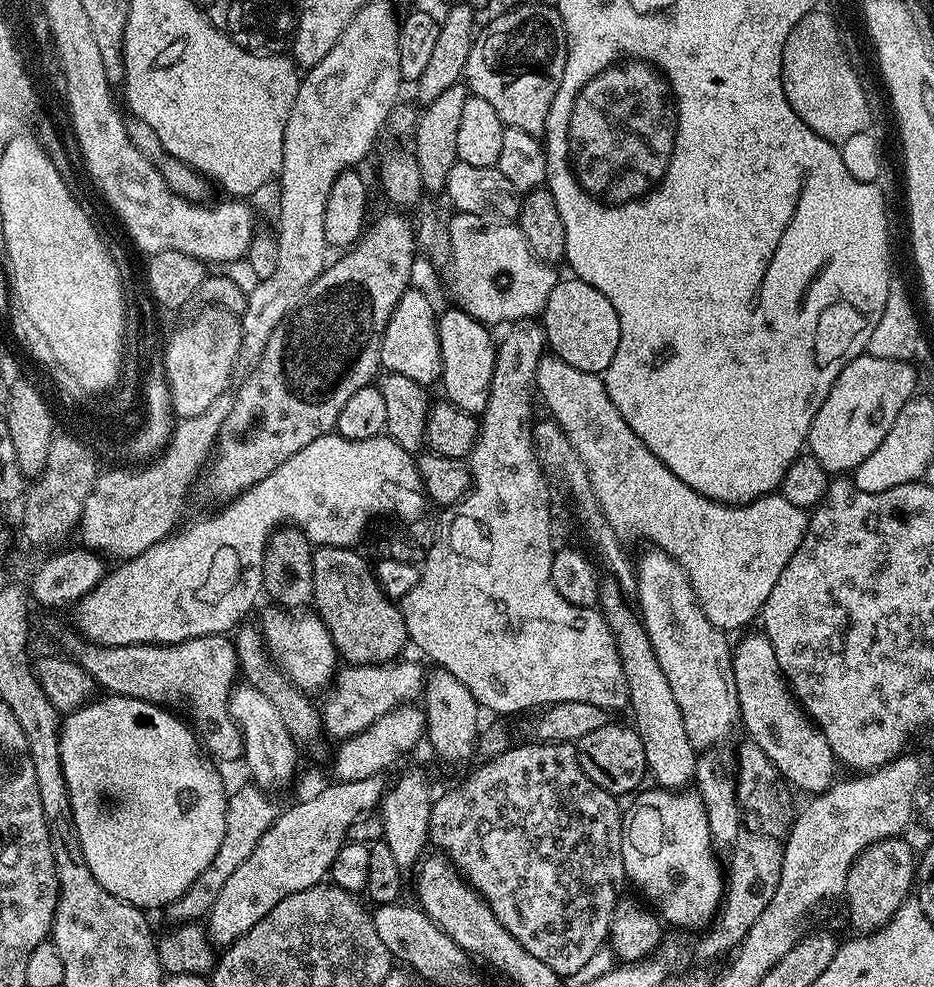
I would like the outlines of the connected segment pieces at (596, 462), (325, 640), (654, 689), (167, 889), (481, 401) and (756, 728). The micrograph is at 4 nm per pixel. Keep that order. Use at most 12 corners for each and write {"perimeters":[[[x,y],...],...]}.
{"perimeters":[[[597,373],[534,388],[596,504],[688,576],[715,628],[757,619],[806,534],[781,494],[720,504],[626,426]],[[268,606],[268,654],[301,692],[323,693],[338,653],[315,614]],[[620,585],[599,607],[626,674],[631,723],[657,785],[684,790],[697,749]],[[167,707],[67,713],[62,770],[90,874],[174,903],[229,793]],[[459,306],[436,321],[447,403],[483,413],[497,341]],[[763,631],[735,641],[738,720],[793,789],[838,761]]]}

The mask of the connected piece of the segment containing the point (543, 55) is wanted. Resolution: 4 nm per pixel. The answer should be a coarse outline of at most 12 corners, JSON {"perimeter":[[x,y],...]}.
{"perimeter":[[551,3],[473,39],[463,79],[505,126],[543,137],[568,57]]}

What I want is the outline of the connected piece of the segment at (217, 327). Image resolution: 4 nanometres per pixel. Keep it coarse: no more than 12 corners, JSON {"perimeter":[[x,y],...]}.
{"perimeter":[[204,310],[162,351],[171,409],[189,420],[225,395],[240,316]]}

